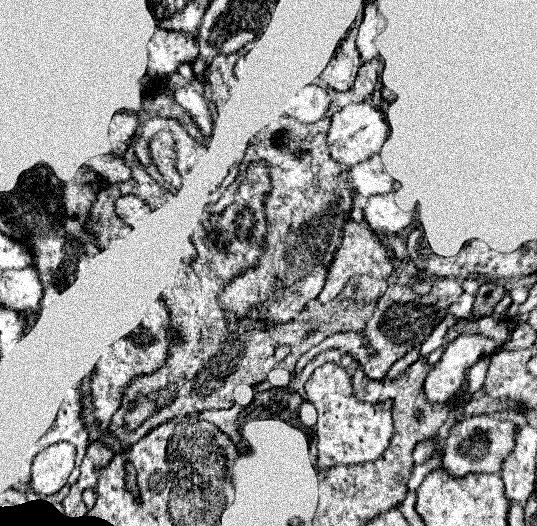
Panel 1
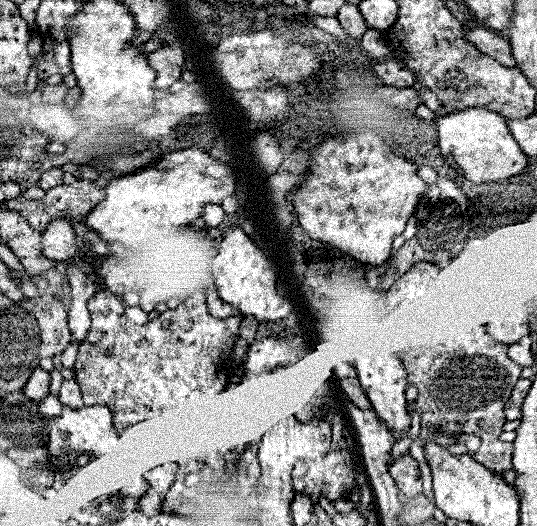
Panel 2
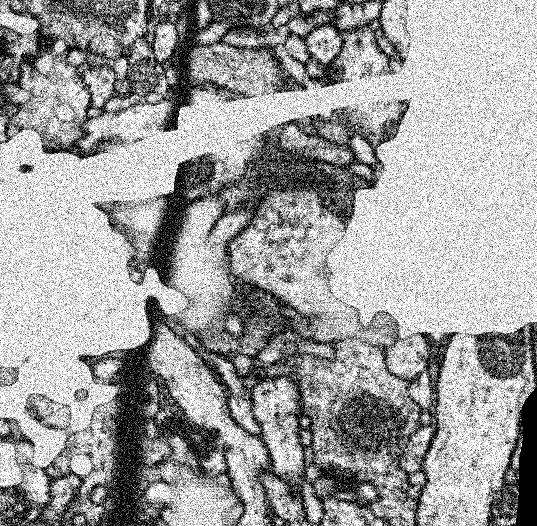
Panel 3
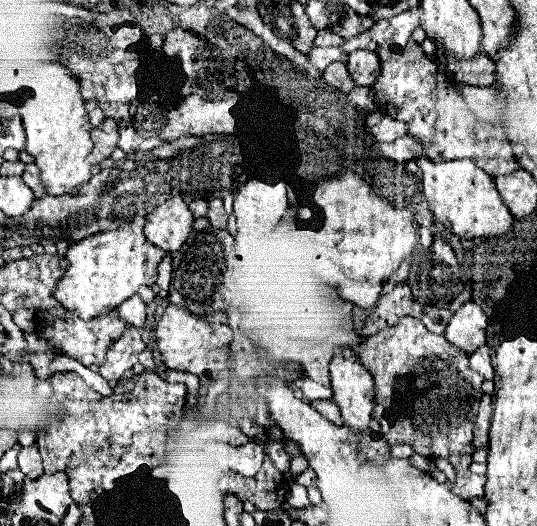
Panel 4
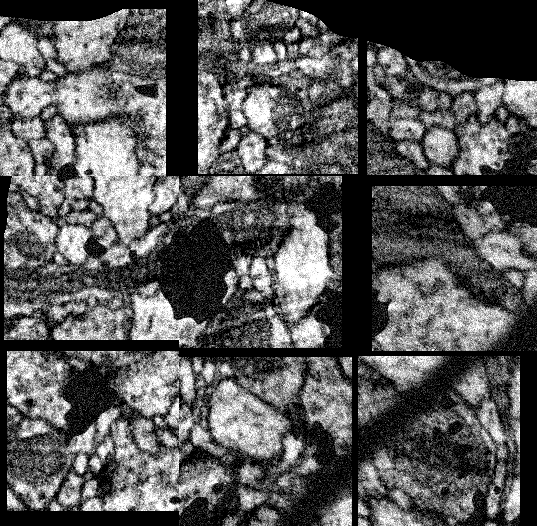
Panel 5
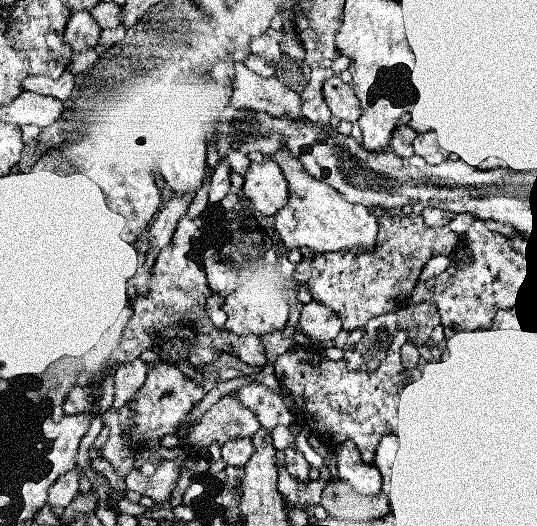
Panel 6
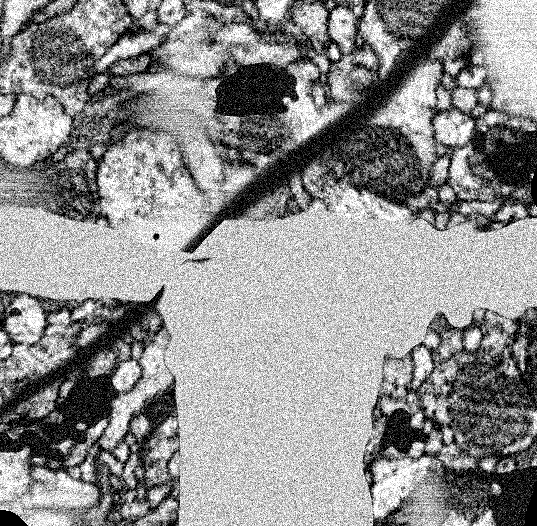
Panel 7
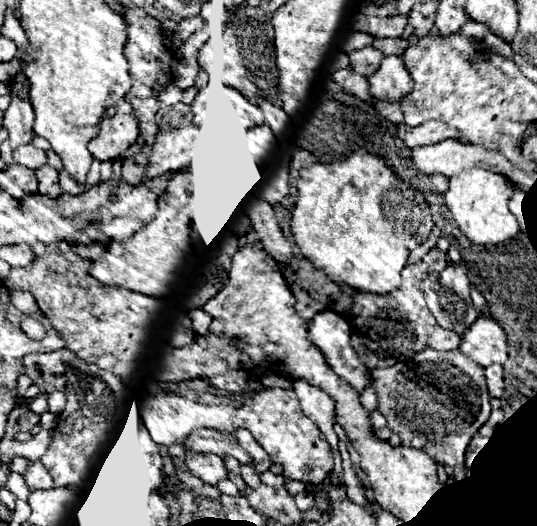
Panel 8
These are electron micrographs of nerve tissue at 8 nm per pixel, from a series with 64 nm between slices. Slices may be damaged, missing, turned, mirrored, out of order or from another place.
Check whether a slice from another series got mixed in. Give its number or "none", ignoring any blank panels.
1

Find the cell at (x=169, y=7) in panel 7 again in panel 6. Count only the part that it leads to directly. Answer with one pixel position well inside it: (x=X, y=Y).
(x=112, y=37)

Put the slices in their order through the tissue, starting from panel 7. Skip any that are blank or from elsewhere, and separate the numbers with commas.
7, 3, 2, 4, 5, 6, 8

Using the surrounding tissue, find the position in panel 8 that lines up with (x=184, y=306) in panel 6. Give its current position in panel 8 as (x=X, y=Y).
(x=237, y=324)

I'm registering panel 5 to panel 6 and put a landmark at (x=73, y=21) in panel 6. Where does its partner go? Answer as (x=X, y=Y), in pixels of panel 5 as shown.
(x=452, y=143)

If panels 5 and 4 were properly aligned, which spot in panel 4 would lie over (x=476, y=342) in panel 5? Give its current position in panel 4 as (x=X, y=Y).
(x=383, y=239)

